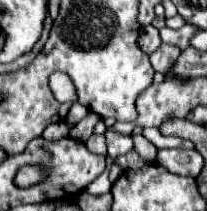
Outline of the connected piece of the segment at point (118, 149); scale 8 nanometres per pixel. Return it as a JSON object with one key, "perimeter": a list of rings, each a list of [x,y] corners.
{"perimeter":[[[106,131],[106,145],[108,145],[108,155],[116,159],[118,155],[124,155],[132,149],[132,137],[130,135],[120,135],[116,131]]]}

